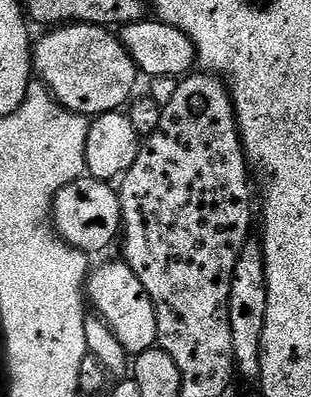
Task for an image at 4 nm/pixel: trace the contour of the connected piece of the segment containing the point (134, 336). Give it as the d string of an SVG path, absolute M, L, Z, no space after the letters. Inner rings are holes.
M125 260L110 261L91 272L84 290L93 312L112 327L116 339L124 343L126 352L137 355L155 348L158 344L158 324L156 323L156 307L144 291L144 283L136 279L136 271L128 267Z

